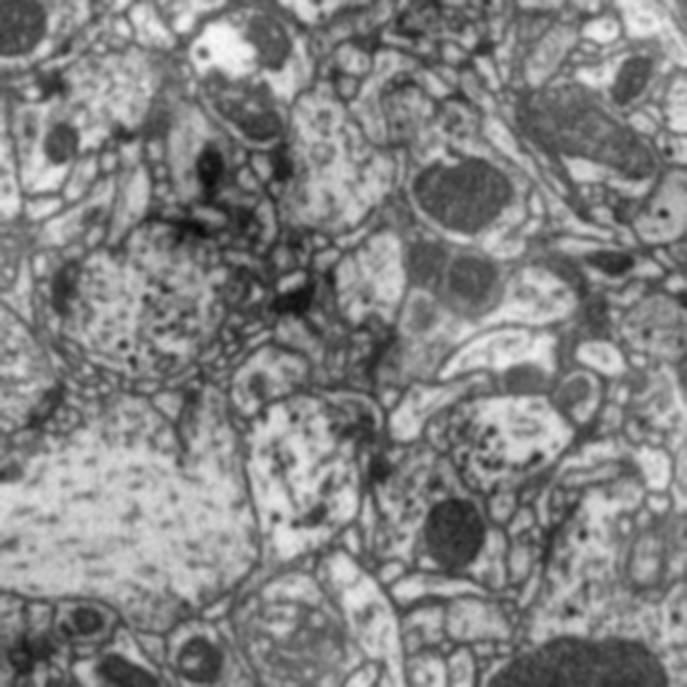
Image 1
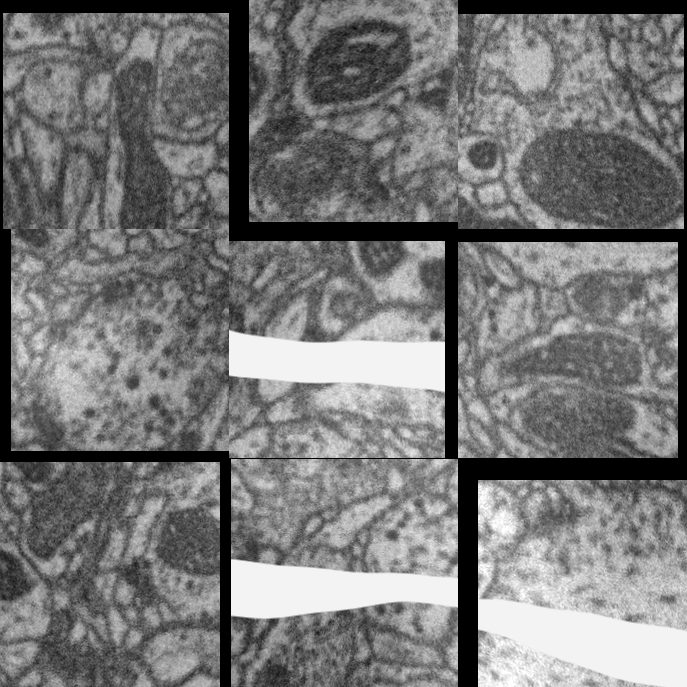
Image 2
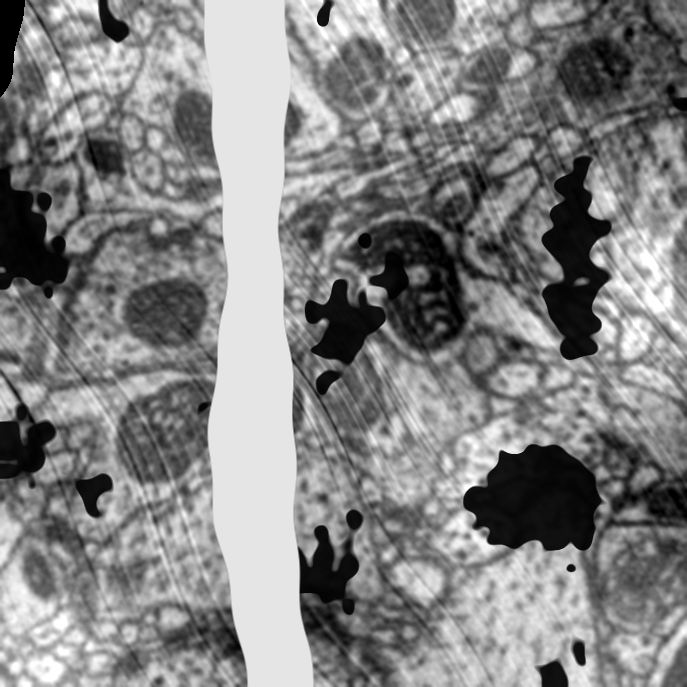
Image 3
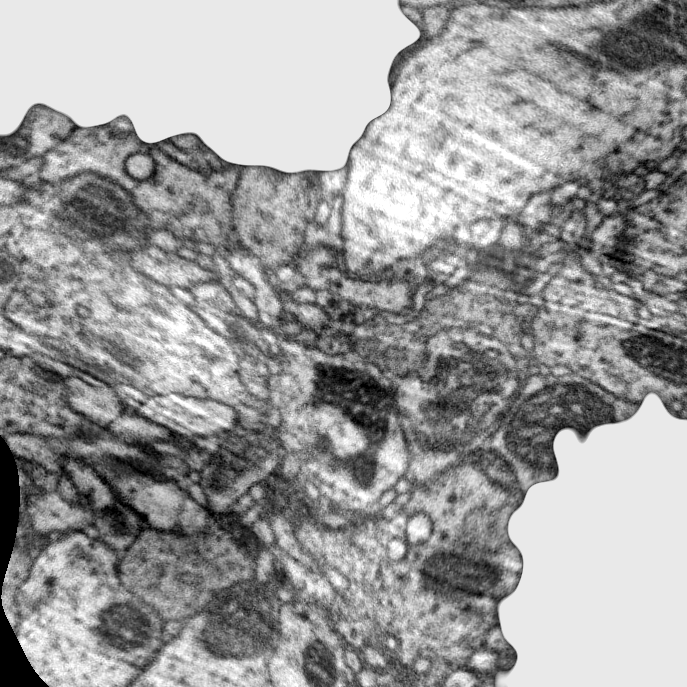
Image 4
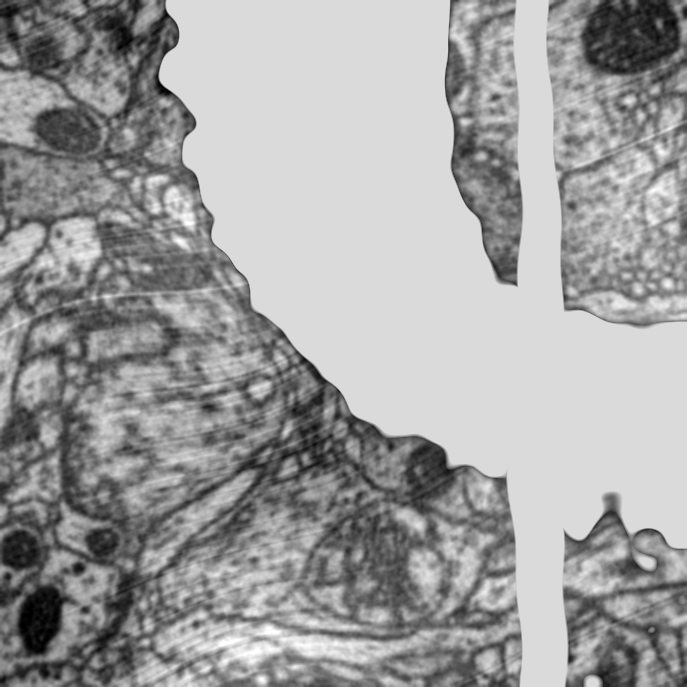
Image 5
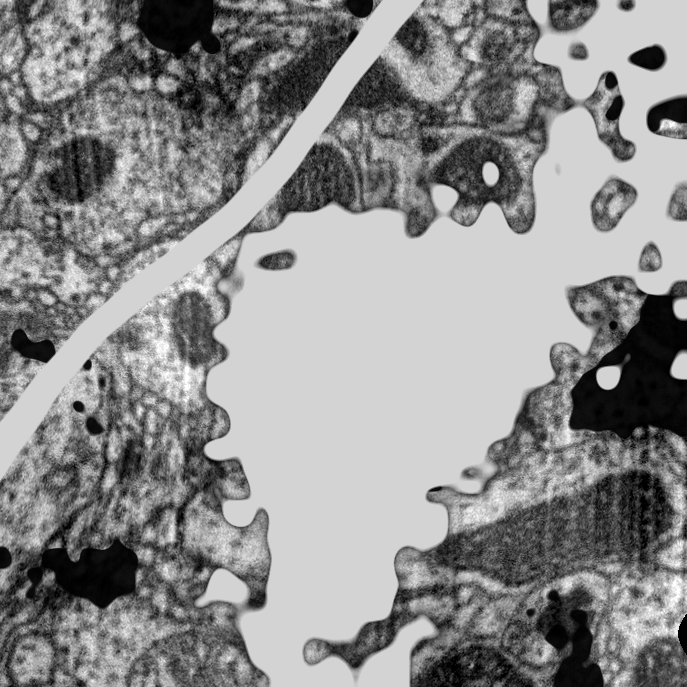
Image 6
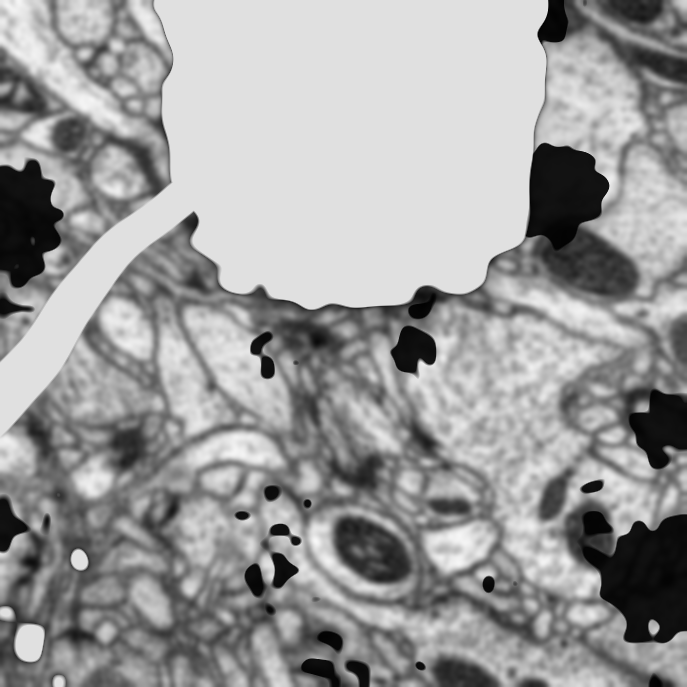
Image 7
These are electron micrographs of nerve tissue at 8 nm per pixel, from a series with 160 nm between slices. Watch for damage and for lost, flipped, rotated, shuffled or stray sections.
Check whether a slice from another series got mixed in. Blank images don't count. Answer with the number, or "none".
7

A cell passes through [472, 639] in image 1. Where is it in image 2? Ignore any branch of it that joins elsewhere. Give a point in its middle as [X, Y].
[54, 91]

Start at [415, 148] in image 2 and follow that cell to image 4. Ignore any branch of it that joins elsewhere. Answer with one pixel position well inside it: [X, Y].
[586, 326]

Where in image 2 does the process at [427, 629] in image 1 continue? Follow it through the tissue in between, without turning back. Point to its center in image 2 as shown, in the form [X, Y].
[95, 93]

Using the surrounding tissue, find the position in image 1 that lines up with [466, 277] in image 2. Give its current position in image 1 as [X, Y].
[258, 632]

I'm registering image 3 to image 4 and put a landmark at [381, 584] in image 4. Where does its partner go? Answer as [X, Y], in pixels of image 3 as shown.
[217, 245]

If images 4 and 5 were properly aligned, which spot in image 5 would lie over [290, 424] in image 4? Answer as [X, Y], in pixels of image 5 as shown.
[242, 285]

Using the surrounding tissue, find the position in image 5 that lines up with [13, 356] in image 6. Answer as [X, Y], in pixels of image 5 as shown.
[145, 292]

